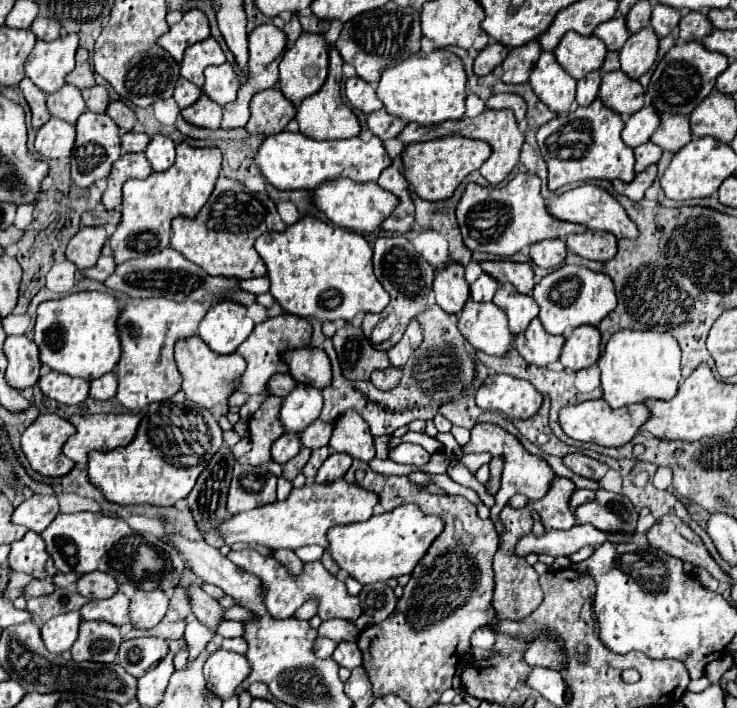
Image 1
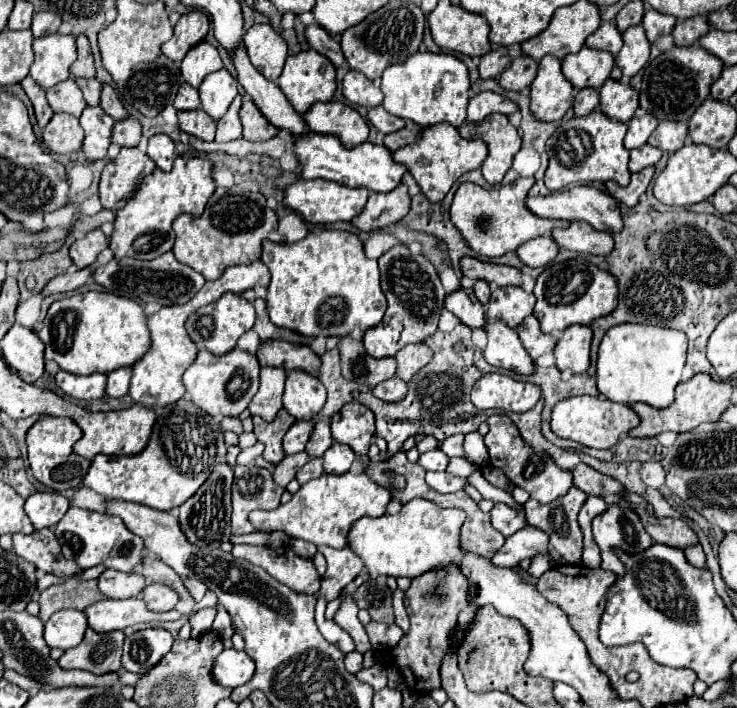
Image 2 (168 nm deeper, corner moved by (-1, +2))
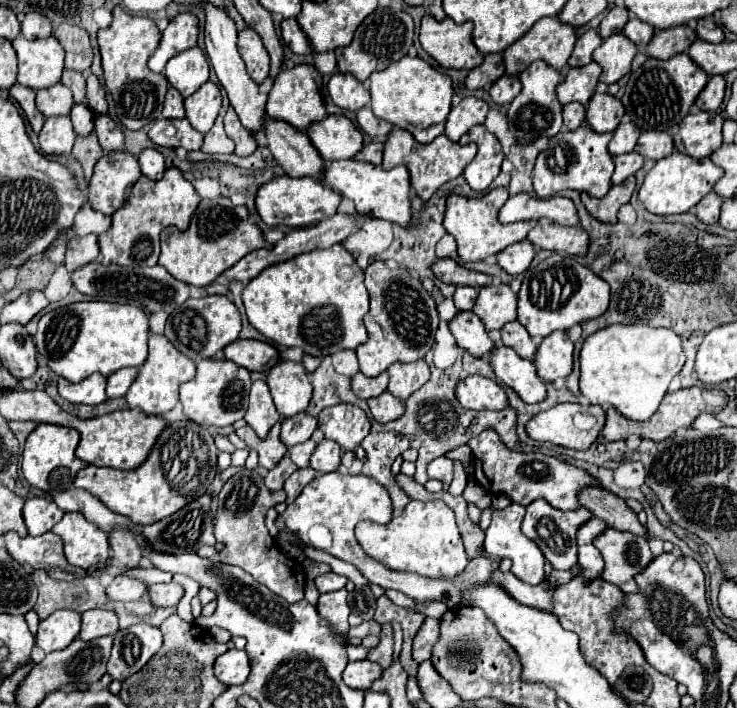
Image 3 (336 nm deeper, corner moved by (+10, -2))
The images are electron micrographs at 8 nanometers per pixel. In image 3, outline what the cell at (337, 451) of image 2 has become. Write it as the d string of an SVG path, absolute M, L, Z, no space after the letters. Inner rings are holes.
M324 438L312 454L310 468L320 474L326 474L326 472L334 472L338 466L340 466L340 446Z

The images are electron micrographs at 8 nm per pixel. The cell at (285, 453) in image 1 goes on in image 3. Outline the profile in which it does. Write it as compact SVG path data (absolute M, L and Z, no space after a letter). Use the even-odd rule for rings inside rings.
M300 412L300 414L294 414L294 416L282 420L280 440L288 448L296 446L296 444L302 444L302 442L310 440L310 436L314 434L316 428L318 428L318 420L314 416L310 416L308 412Z

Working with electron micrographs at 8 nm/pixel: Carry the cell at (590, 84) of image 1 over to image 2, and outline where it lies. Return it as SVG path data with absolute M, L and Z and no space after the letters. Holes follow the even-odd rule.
M581 88L577 90L575 94L575 100L573 100L573 110L575 110L575 116L585 116L587 112L595 110L599 104L599 92L595 88Z

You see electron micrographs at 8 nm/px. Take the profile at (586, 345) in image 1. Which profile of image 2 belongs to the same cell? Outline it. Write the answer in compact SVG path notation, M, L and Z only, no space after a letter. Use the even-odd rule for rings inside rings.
M571 326L563 330L557 346L555 346L555 360L557 368L565 370L569 368L573 374L585 372L591 364L589 352L591 352L591 326Z

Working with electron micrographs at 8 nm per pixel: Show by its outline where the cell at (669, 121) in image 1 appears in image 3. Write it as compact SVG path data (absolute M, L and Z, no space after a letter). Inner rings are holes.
M660 130L642 132L638 138L638 144L634 148L634 152L638 152L640 156L652 158L652 160L666 158L668 154L672 154L672 150L674 150L672 136L668 132L660 132Z

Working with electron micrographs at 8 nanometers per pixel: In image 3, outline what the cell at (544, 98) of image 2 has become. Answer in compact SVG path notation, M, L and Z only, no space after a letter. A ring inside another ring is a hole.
M534 62L530 64L524 72L518 74L522 82L522 92L512 100L506 118L508 118L508 130L514 134L516 142L520 144L532 144L534 140L546 136L552 138L556 132L562 130L562 106L558 104L556 98L556 86L564 80L566 72L558 72L552 66L544 62Z

